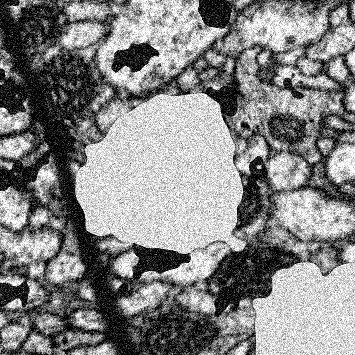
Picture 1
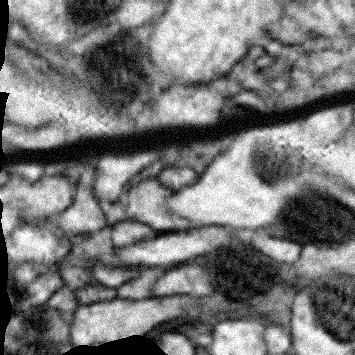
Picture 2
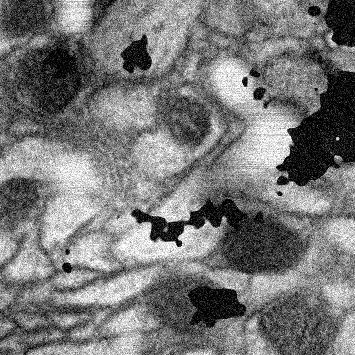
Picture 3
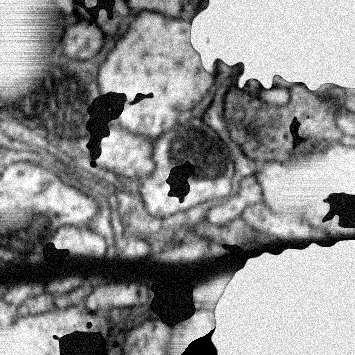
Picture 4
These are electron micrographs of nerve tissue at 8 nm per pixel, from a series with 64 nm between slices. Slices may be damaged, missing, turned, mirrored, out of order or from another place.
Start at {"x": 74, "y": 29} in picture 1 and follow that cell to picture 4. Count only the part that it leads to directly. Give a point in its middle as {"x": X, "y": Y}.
{"x": 81, "y": 40}

